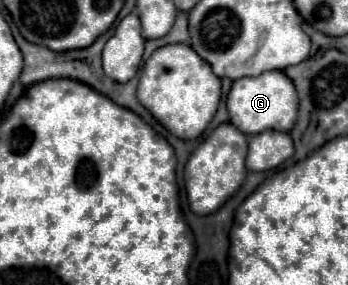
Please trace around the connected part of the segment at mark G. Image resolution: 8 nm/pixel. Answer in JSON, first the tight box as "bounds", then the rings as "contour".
{"bounds":[227,72,297,134],"contour":[[[263,72],[255,78],[235,80],[227,94],[229,120],[245,134],[257,134],[263,130],[289,132],[297,120],[297,92],[293,92],[293,82],[281,72]]]}

